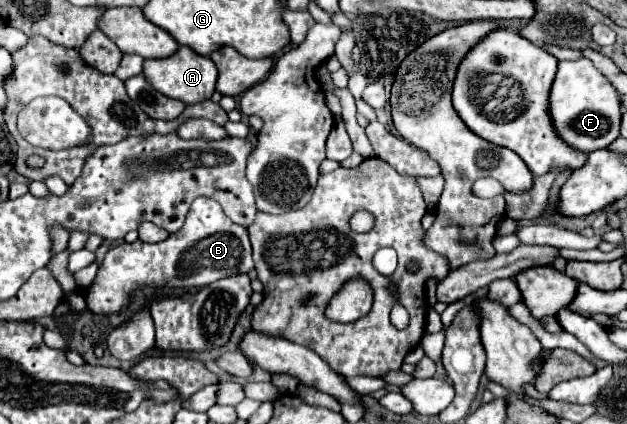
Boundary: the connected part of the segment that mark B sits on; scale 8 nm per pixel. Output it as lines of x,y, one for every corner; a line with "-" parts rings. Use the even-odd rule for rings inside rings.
198,197
188,215
186,221
182,225
182,229
178,229
176,233
172,233
166,241
162,243
144,243
144,241
134,241
134,243
122,243
114,249
110,249
104,257
102,267
98,269
98,277
92,283
90,289
84,291
86,303
90,305
90,309
94,313
114,313
118,309
122,309
128,303
128,293
138,287
138,285
168,285
168,287
202,287
202,285
210,285
218,279
224,277
232,277
238,273
248,273
254,269
252,263
252,247
248,241
248,231
242,225
236,225
234,221
230,221
222,207
208,197

